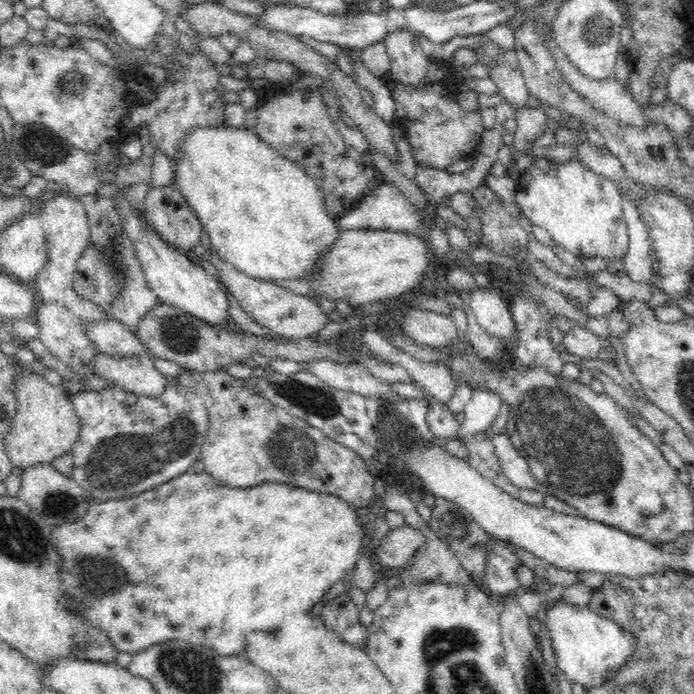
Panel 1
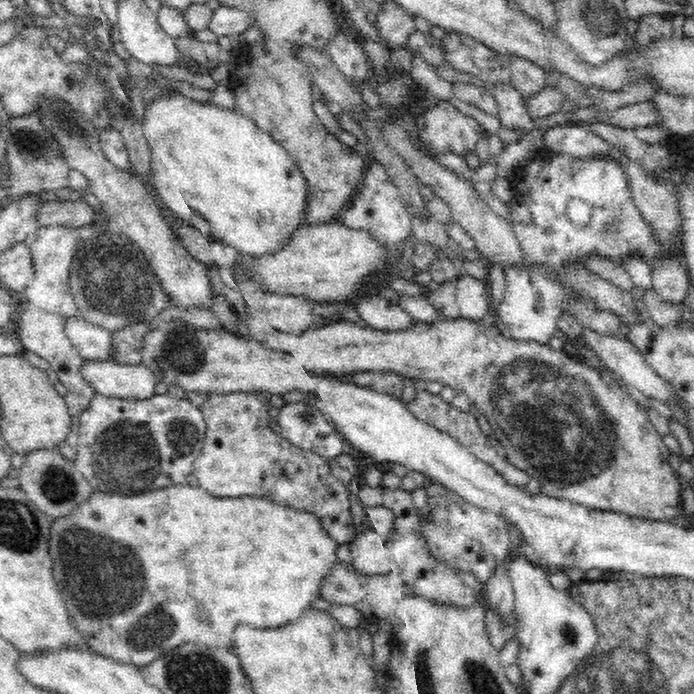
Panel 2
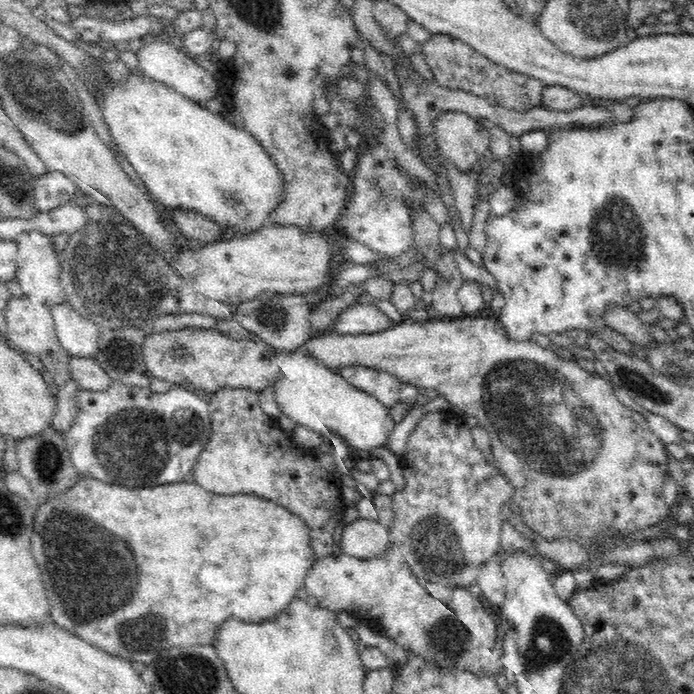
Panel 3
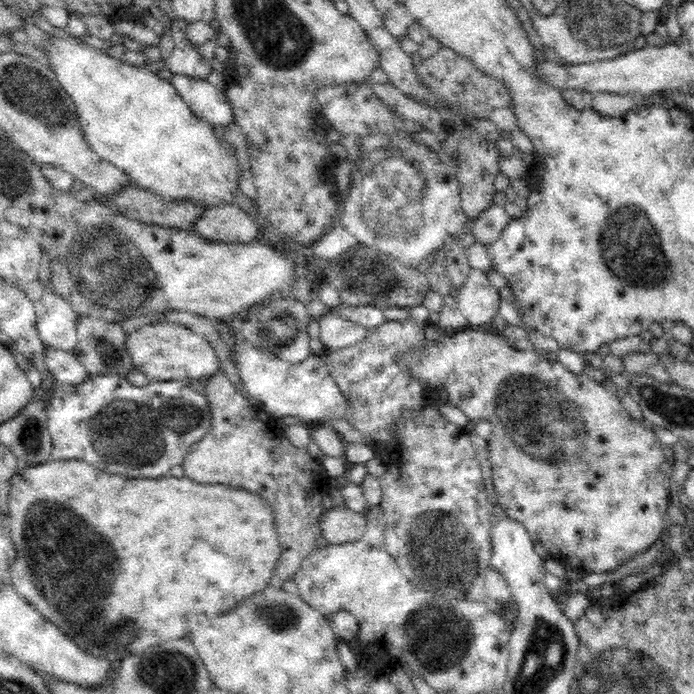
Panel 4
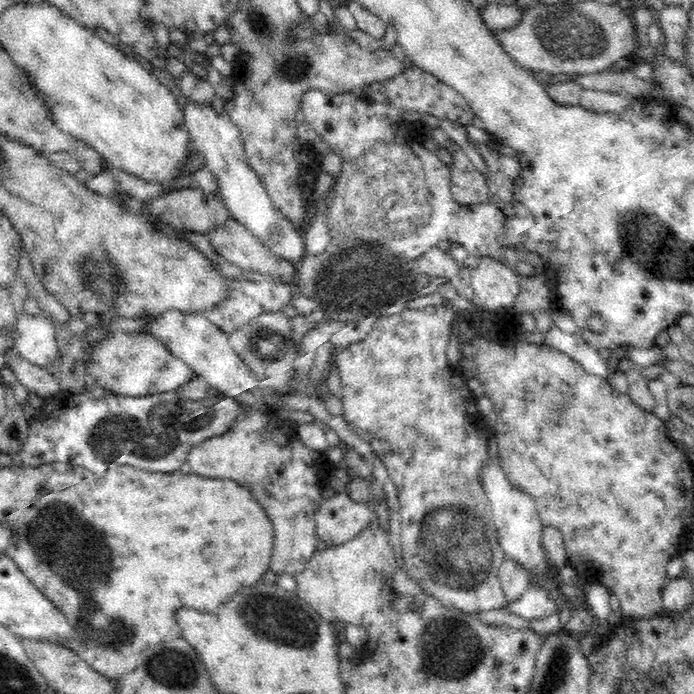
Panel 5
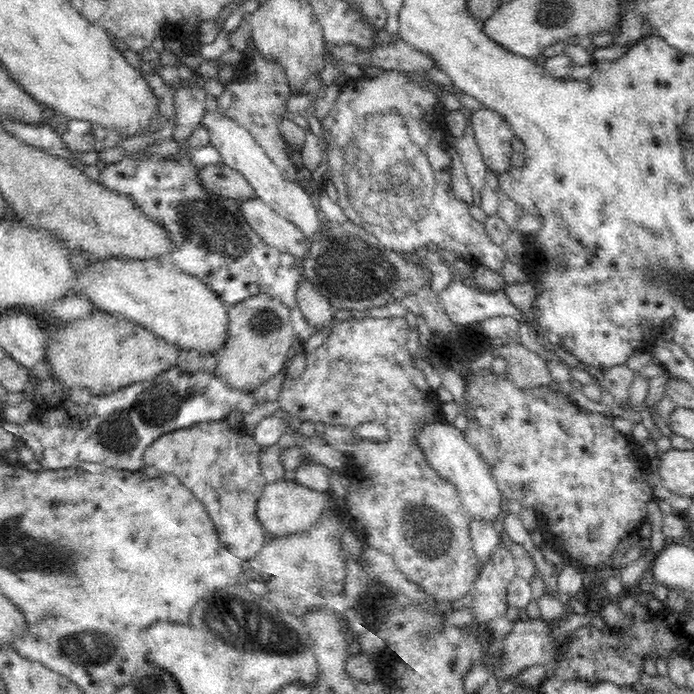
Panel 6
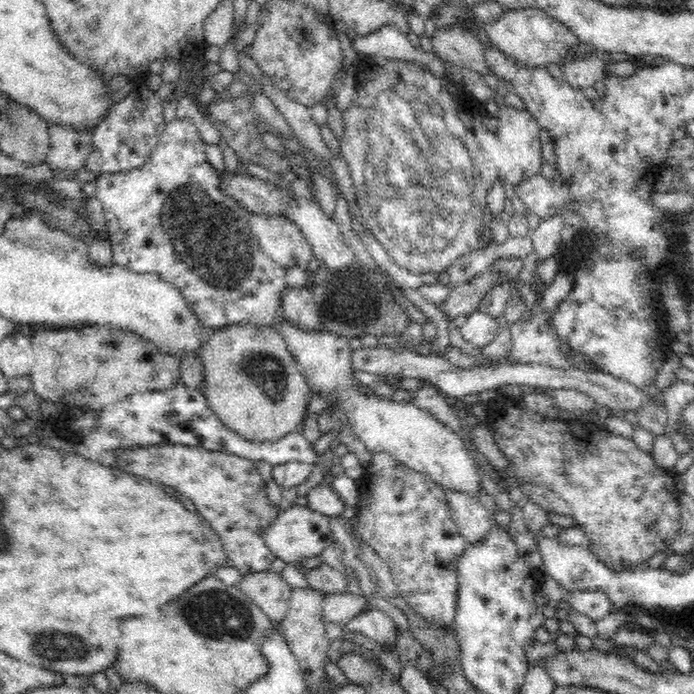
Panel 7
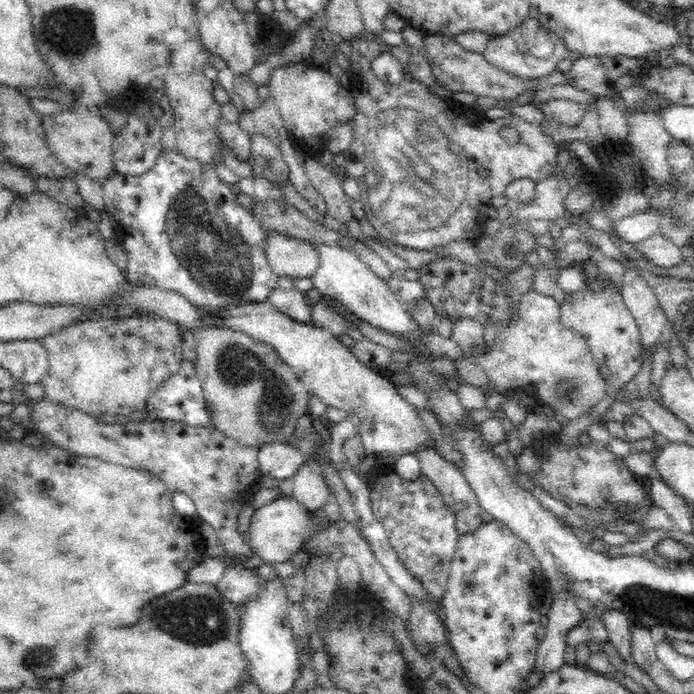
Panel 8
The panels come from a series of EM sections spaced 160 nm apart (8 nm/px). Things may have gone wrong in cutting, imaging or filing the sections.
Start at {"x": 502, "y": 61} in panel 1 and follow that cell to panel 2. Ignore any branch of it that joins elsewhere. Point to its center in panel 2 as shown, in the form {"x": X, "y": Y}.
{"x": 512, "y": 113}

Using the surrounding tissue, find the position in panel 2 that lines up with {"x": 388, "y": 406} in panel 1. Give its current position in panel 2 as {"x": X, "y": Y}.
{"x": 370, "y": 391}

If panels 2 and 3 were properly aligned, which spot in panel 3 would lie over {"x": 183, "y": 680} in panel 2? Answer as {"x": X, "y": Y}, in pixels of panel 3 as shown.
{"x": 185, "y": 677}

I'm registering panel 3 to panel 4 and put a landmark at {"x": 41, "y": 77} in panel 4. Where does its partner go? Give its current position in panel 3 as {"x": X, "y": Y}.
{"x": 34, "y": 69}

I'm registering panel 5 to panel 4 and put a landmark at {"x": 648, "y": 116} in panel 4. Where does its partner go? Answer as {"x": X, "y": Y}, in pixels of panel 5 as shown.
{"x": 634, "y": 125}

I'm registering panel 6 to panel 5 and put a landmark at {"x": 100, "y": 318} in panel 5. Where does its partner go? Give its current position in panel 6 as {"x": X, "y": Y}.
{"x": 90, "y": 301}

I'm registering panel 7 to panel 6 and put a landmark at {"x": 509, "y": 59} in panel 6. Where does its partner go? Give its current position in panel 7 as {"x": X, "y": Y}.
{"x": 534, "y": 61}

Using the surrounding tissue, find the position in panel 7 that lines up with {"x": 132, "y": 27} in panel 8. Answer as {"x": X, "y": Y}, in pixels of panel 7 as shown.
{"x": 133, "y": 26}

